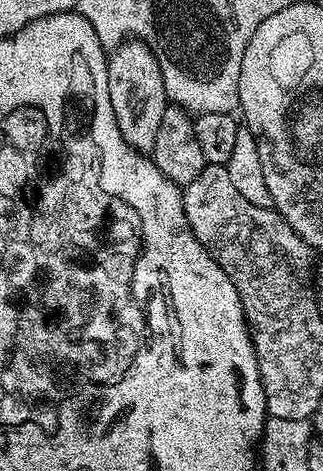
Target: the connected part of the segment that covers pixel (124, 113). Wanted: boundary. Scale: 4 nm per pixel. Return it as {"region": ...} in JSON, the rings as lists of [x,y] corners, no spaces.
{"region":[[[128,38],[108,55],[107,73],[109,102],[113,106],[121,138],[125,138],[125,142],[129,142],[129,146],[137,151],[150,154],[157,138],[157,129],[161,126],[161,118],[165,118],[165,110],[169,107],[165,82],[161,78],[161,66],[153,50],[142,40]]]}

